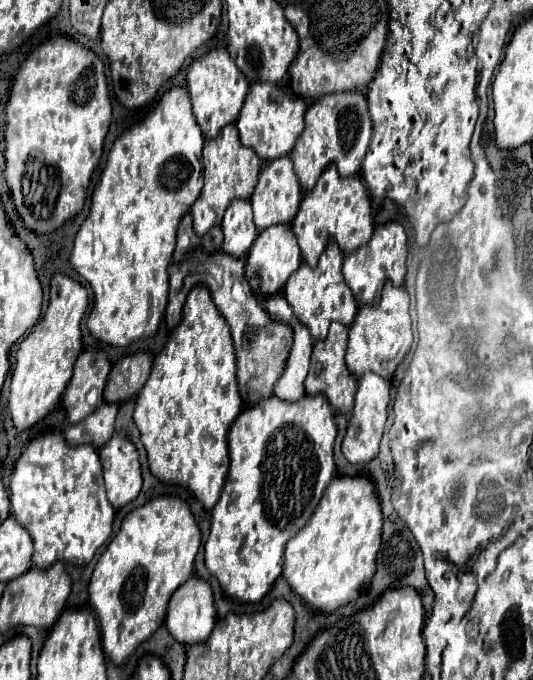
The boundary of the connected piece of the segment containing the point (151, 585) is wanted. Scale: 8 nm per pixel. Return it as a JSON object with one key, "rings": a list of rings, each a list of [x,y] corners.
{"rings":[[[158,496],[144,506],[134,508],[122,522],[120,532],[108,542],[100,554],[90,578],[90,604],[102,628],[102,646],[114,664],[126,662],[136,646],[148,640],[164,622],[166,606],[172,592],[194,574],[194,558],[200,548],[200,528],[190,512],[190,504],[178,496]]]}

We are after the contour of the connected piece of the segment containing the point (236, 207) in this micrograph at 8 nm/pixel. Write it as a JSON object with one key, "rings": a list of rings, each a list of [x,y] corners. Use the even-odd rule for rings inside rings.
{"rings":[[[232,200],[232,204],[224,212],[222,230],[222,250],[236,258],[244,258],[248,248],[252,246],[252,240],[258,236],[256,226],[252,222],[252,208],[248,200]]]}

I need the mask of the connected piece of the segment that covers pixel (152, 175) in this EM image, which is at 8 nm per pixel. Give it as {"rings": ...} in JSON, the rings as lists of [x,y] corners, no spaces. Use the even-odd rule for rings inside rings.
{"rings":[[[184,86],[166,90],[142,122],[114,140],[100,182],[92,194],[90,214],[76,234],[70,256],[72,268],[84,276],[94,290],[94,308],[88,318],[88,330],[94,338],[120,348],[142,336],[152,336],[158,330],[168,300],[168,266],[176,244],[176,228],[182,214],[190,210],[202,190],[202,146],[204,136],[196,124]]]}

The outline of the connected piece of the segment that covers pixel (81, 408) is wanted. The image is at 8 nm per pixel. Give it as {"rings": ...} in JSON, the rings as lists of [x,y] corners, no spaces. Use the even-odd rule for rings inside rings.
{"rings":[[[90,348],[80,352],[74,364],[72,378],[62,396],[62,406],[66,410],[66,418],[70,424],[80,422],[84,416],[92,412],[92,406],[86,402],[86,394],[96,386],[104,386],[108,372],[110,362],[106,358],[106,352]]]}

